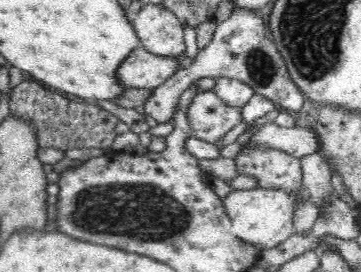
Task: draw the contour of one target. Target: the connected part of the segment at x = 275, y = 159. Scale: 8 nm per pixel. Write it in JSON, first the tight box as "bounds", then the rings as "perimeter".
{"bounds":[235,149,303,192],"perimeter":[[[258,149],[235,158],[241,174],[255,176],[262,188],[281,188],[294,192],[303,186],[299,158],[278,149]]]}

